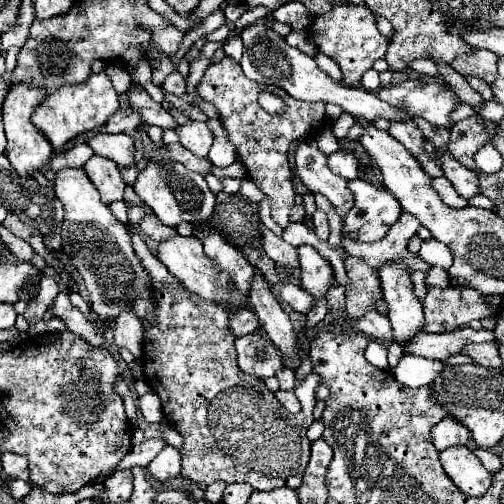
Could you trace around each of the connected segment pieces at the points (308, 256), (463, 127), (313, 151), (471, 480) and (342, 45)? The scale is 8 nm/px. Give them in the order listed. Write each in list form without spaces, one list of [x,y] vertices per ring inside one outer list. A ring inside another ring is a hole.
[[[310,245],[298,247],[302,289],[314,299],[312,309],[306,313],[306,327],[318,325],[326,317],[326,291],[336,285],[332,265]]]
[[[468,117],[464,121],[458,121],[452,129],[450,129],[452,137],[448,143],[448,151],[450,155],[460,161],[464,167],[468,169],[476,169],[474,165],[474,153],[484,147],[490,137],[484,133],[484,129],[480,127],[480,121],[476,117]]]
[[[314,139],[300,141],[296,149],[296,173],[312,193],[326,195],[342,219],[354,207],[354,195],[346,187],[346,179],[330,171],[326,157],[318,151]]]
[[[450,447],[440,453],[440,463],[454,485],[466,495],[484,495],[490,487],[492,473],[484,469],[480,459],[468,447]]]
[[[334,5],[332,11],[316,15],[308,27],[312,41],[318,41],[318,49],[334,59],[342,72],[342,81],[350,87],[360,87],[362,75],[372,67],[376,59],[382,59],[388,49],[388,39],[380,35],[376,27],[376,17],[368,7],[362,5]],[[318,33],[318,39],[316,39]]]

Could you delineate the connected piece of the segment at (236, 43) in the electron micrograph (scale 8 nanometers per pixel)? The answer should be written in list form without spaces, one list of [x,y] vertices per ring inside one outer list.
[[[238,35],[230,37],[230,39],[226,41],[226,45],[224,45],[224,53],[226,53],[226,55],[232,59],[232,61],[240,63],[240,59],[242,59],[242,53],[244,53],[244,45],[242,45],[242,39],[240,39]]]

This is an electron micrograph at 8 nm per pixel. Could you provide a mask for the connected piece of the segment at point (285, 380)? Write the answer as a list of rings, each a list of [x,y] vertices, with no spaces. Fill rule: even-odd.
[[[284,367],[282,371],[278,371],[278,381],[280,381],[280,389],[282,391],[292,391],[294,389],[294,371],[292,369],[288,369],[288,367]]]

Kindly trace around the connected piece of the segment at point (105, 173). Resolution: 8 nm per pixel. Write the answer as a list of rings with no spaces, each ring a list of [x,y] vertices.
[[[92,155],[86,165],[84,171],[88,175],[88,179],[94,183],[94,187],[100,191],[102,195],[102,203],[110,205],[114,201],[120,201],[124,197],[124,179],[120,175],[120,167],[100,155]]]

